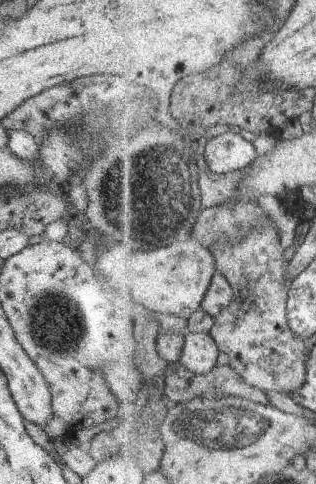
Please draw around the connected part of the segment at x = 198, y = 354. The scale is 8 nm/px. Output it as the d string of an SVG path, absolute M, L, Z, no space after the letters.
M188 331L180 362L195 375L209 375L217 368L219 345L211 333Z

